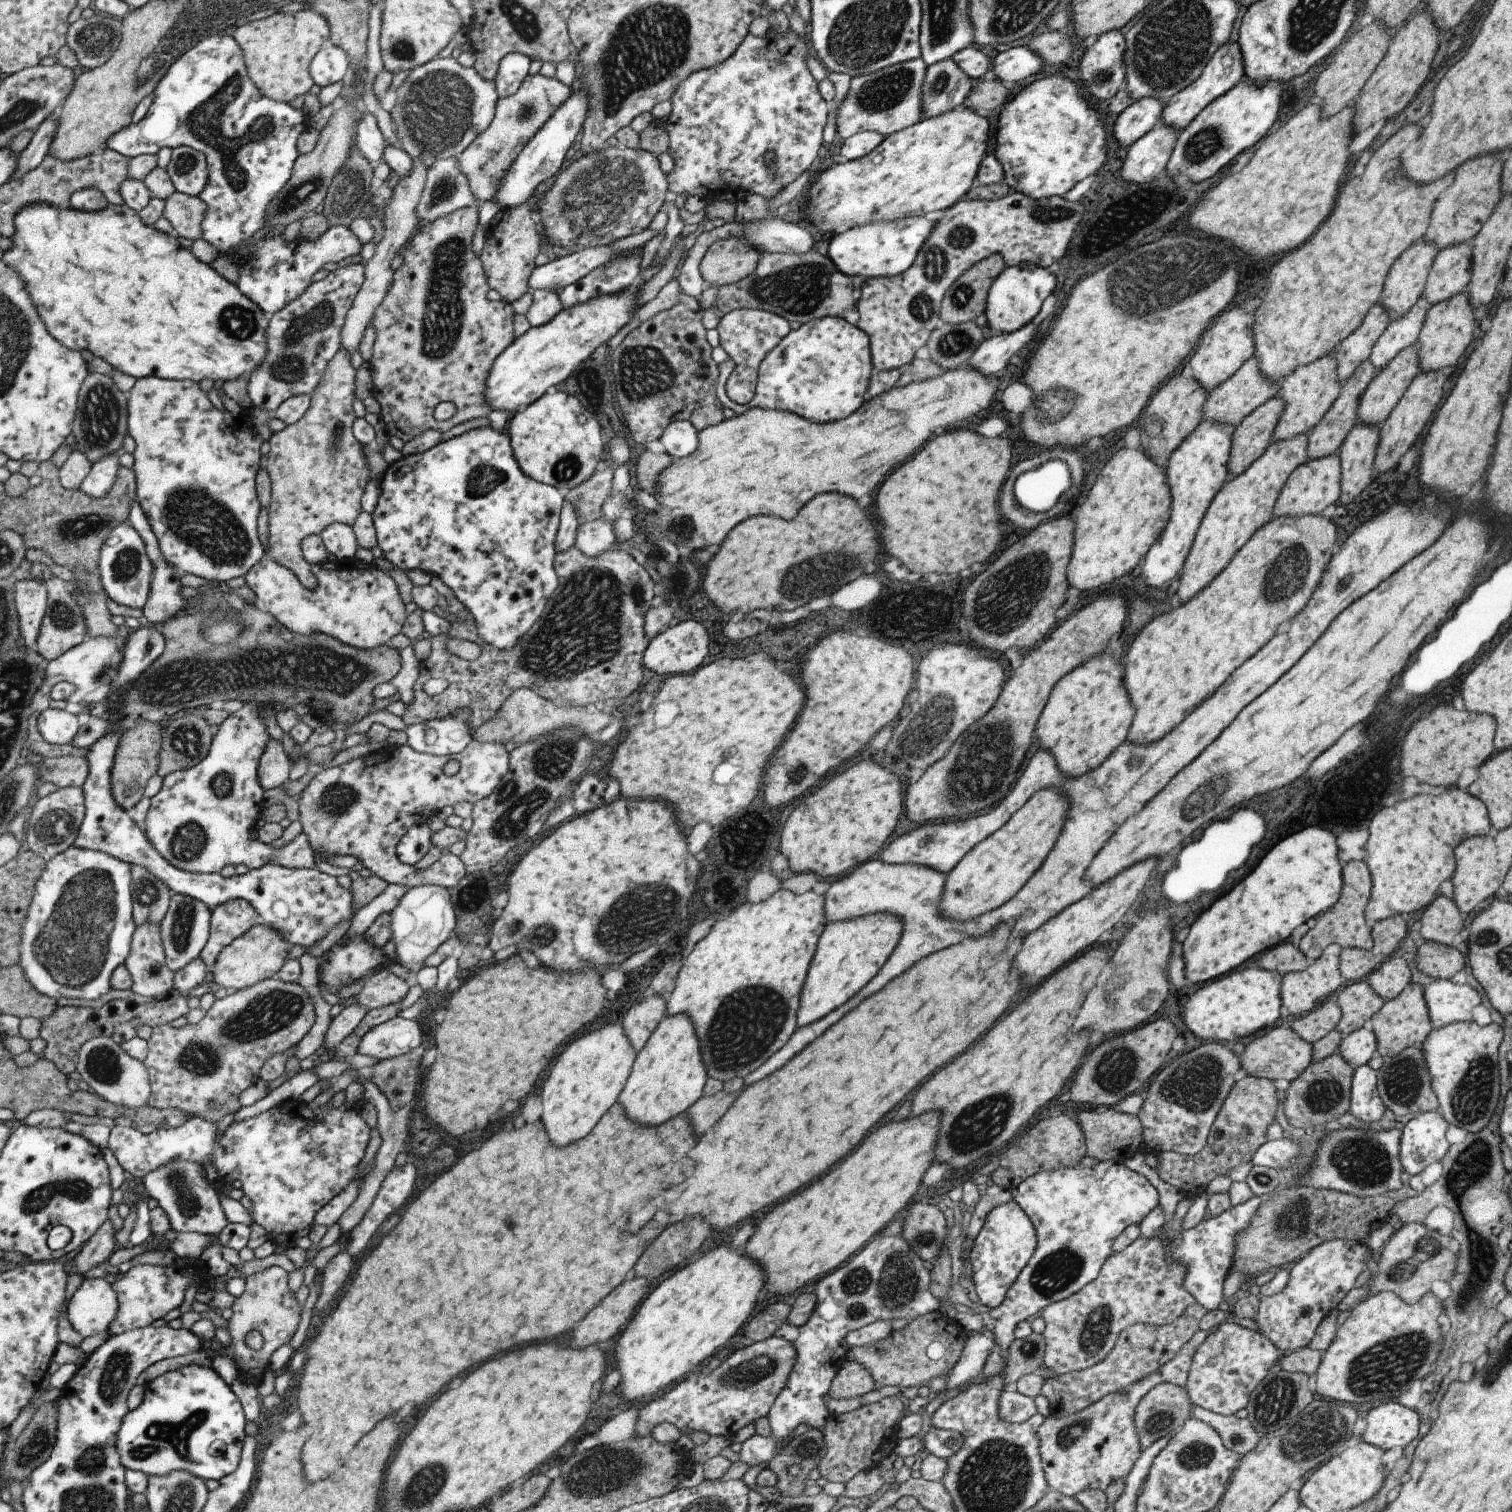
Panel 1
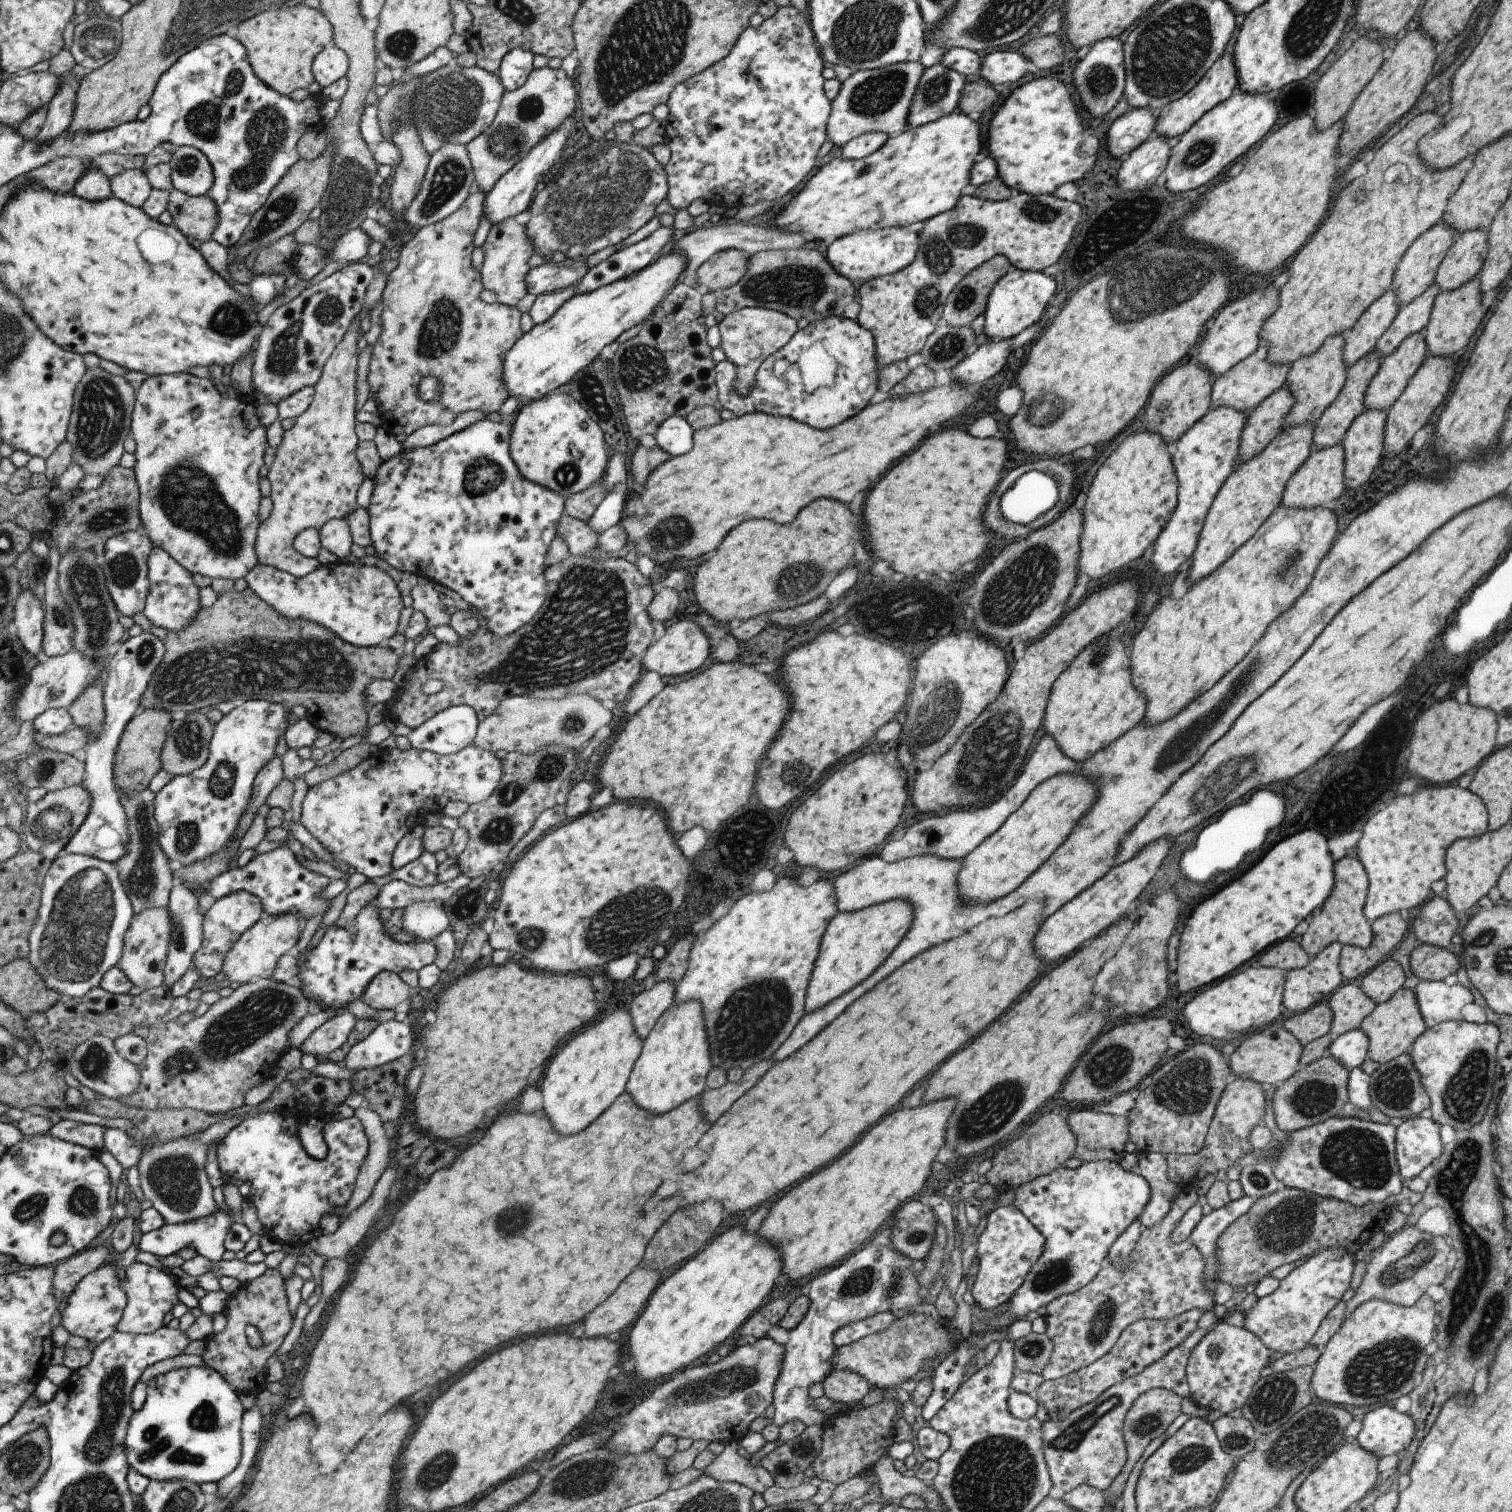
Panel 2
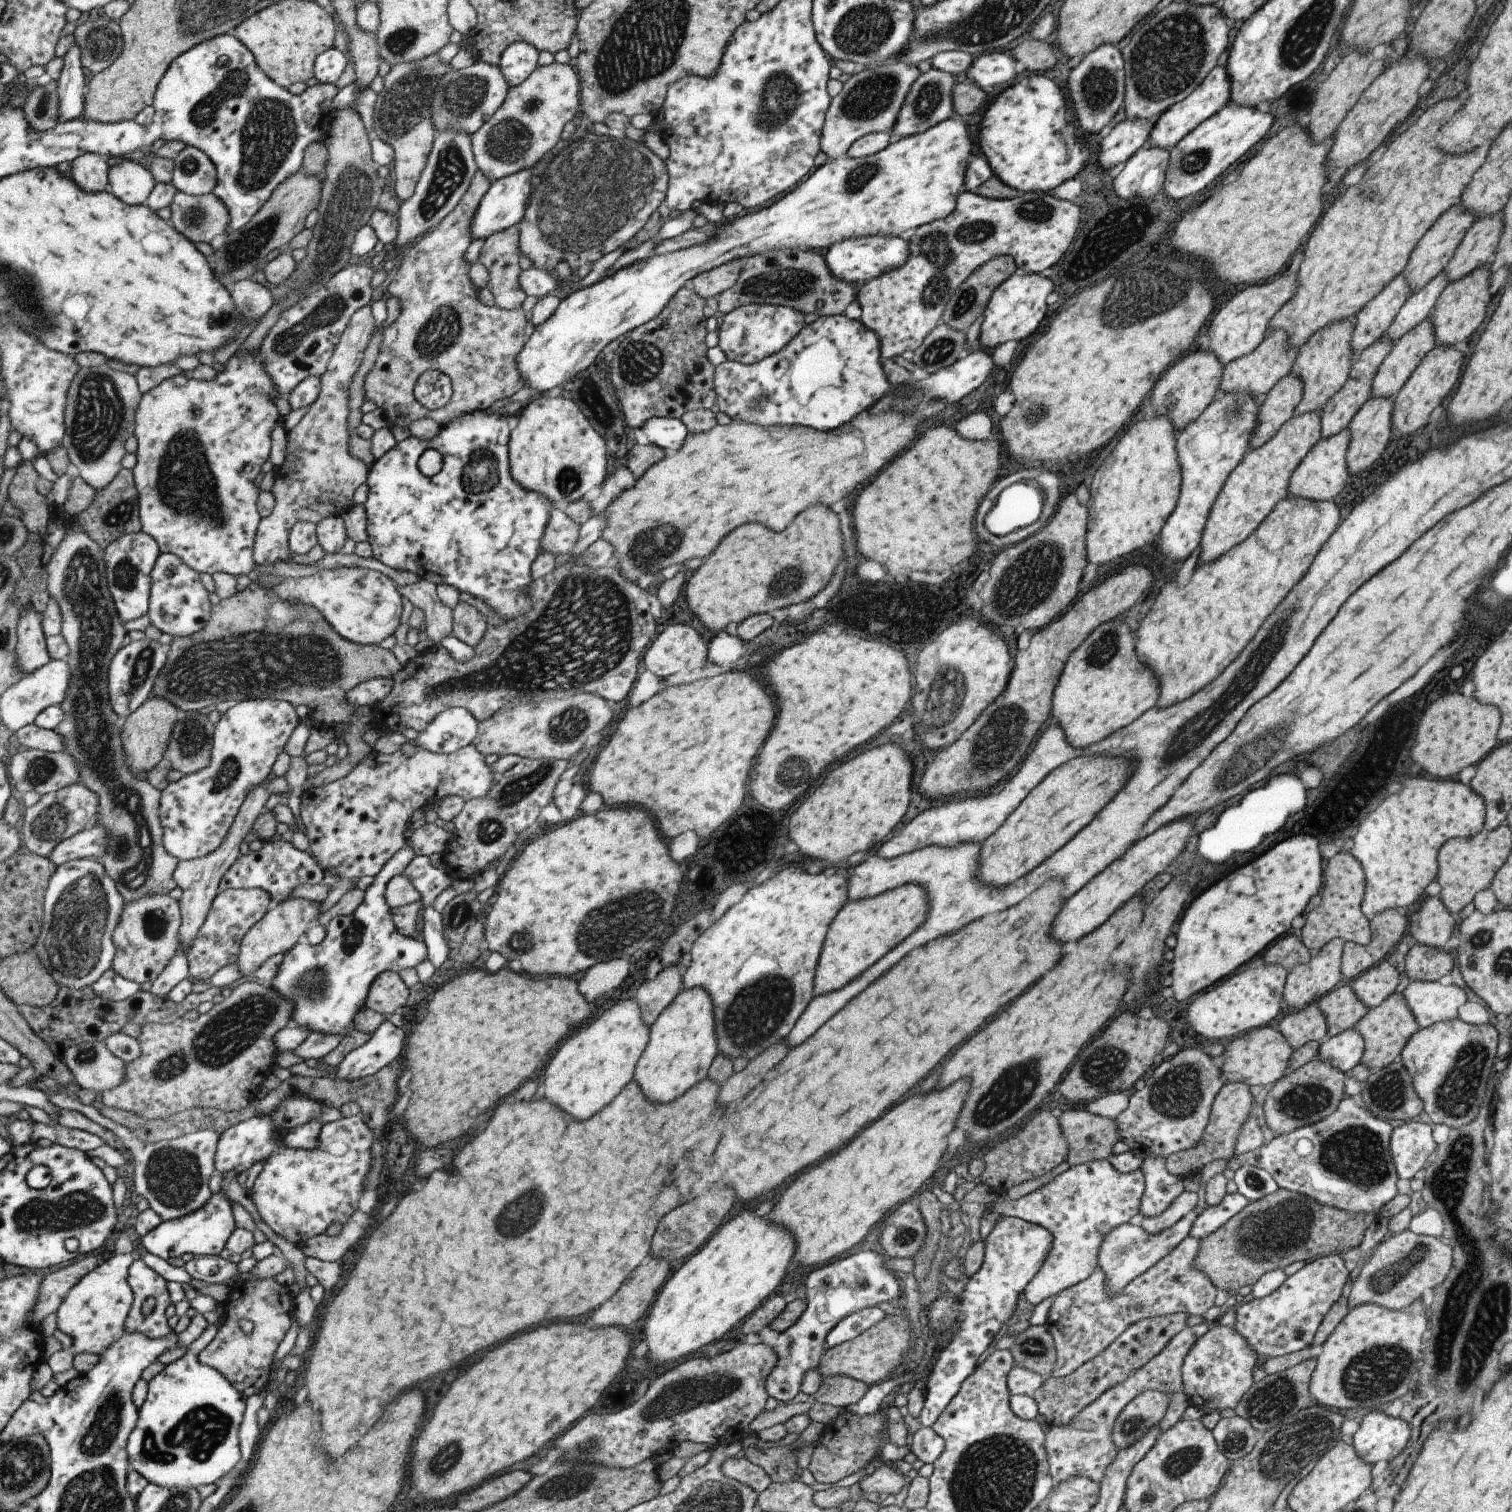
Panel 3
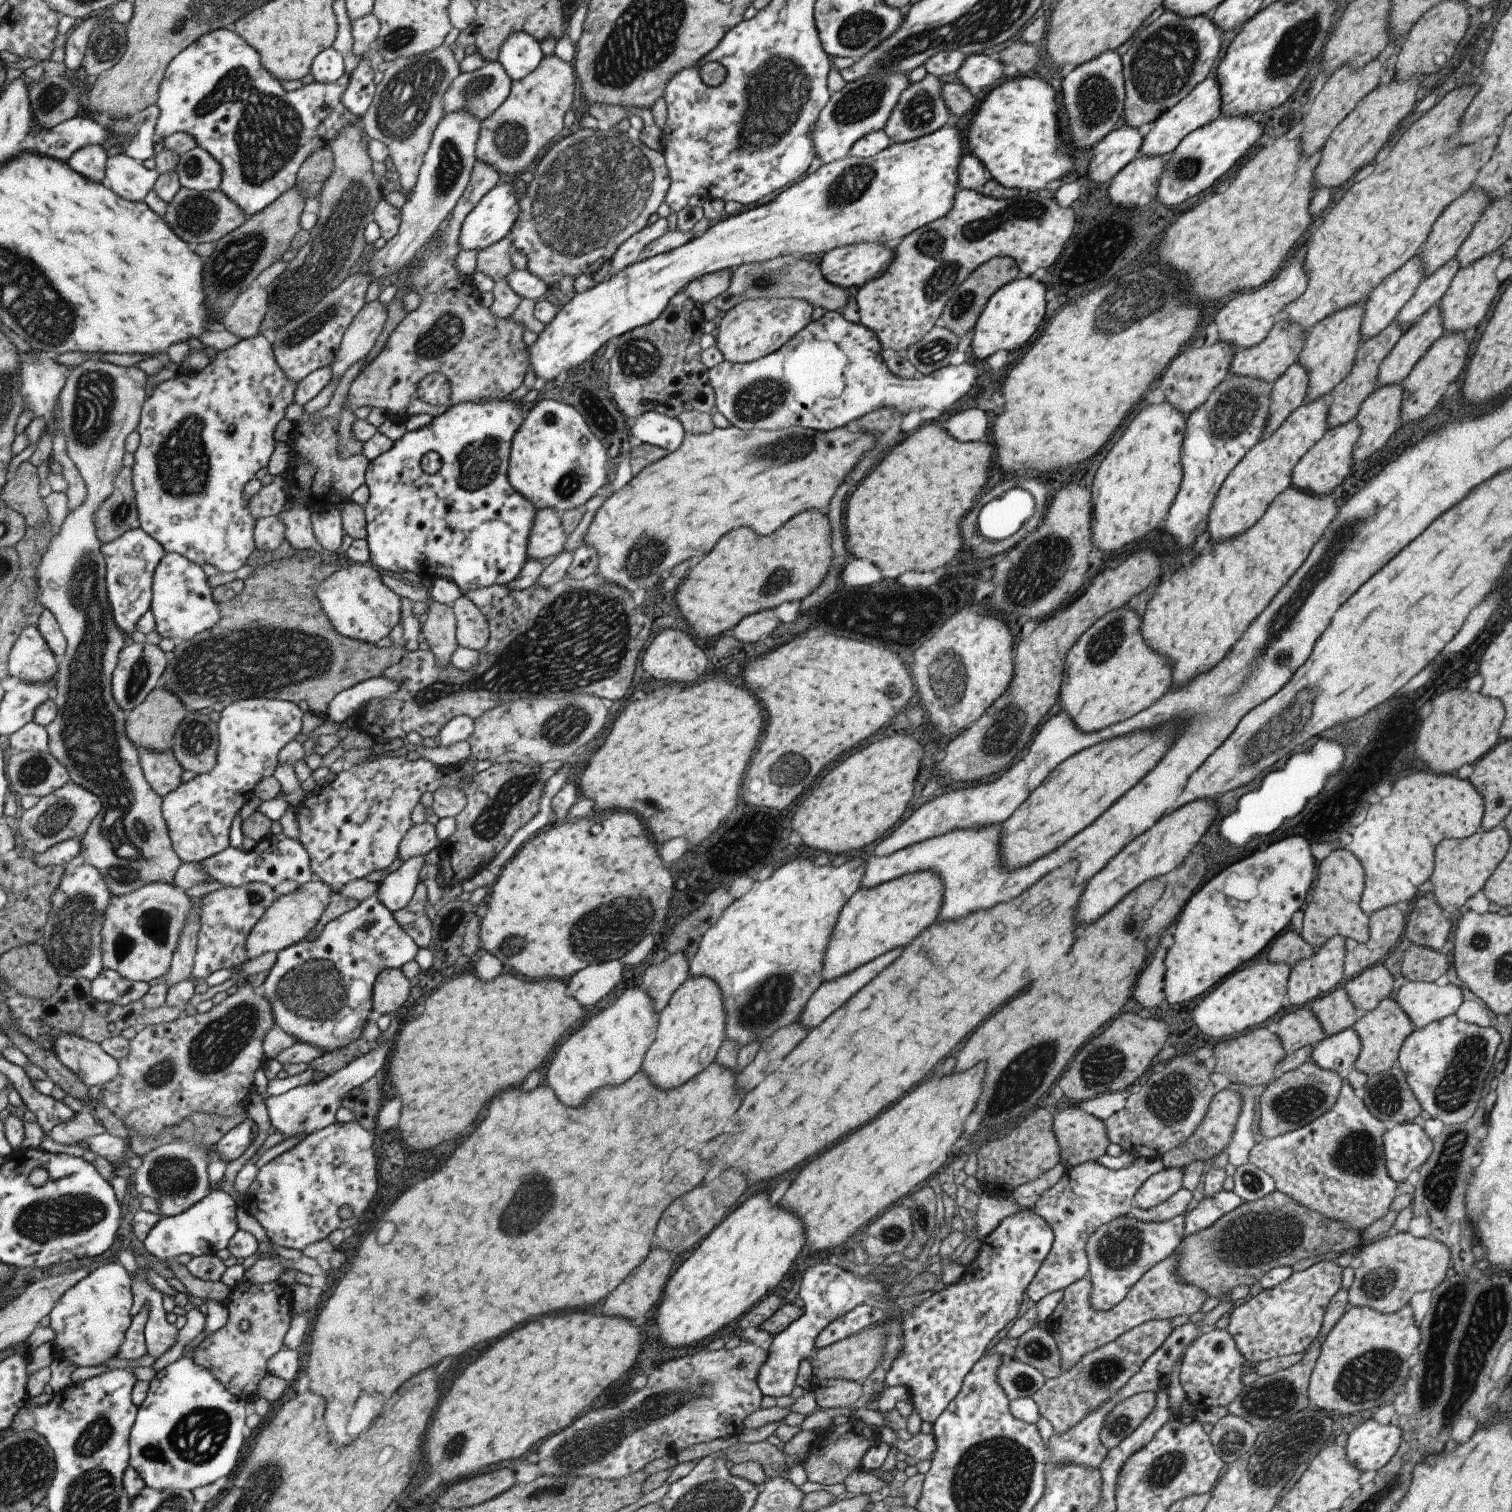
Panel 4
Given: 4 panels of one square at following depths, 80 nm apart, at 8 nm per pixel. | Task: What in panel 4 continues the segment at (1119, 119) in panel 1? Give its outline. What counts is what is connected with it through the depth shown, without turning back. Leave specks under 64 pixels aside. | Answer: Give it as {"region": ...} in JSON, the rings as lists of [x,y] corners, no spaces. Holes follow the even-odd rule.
{"region":[[[1127,125],[1108,132],[1095,146],[1086,170],[1091,184],[1111,180],[1128,163],[1137,158],[1142,131]]]}

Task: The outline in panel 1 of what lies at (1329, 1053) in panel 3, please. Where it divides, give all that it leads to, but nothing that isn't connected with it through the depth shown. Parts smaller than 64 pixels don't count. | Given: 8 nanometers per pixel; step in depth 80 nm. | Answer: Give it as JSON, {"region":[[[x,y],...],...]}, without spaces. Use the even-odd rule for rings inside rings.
{"region":[[[1368,1025],[1343,1036],[1335,1053],[1354,1069],[1365,1065],[1375,1054],[1376,1040]]]}

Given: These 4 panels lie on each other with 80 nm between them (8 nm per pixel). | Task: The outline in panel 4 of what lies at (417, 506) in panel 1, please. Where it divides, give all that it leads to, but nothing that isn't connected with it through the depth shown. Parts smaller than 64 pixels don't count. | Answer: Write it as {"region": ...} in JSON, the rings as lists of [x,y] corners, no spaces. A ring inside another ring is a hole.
{"region":[[[505,397],[481,399],[480,401],[463,401],[449,407],[440,415],[432,417],[426,426],[414,431],[405,431],[401,438],[392,442],[391,448],[387,452],[368,461],[368,468],[364,472],[364,484],[368,488],[368,499],[362,506],[366,526],[364,539],[369,553],[368,561],[373,566],[377,566],[379,570],[387,570],[387,572],[395,572],[395,574],[411,571],[418,574],[419,577],[427,577],[429,580],[439,577],[446,578],[466,592],[468,590],[482,589],[489,585],[505,586],[508,582],[511,582],[527,560],[526,540],[533,515],[537,511],[534,505],[529,504],[527,500],[511,488],[506,477],[510,442],[514,432],[520,427],[528,408],[528,404],[521,404],[517,400],[507,400]],[[427,452],[437,452],[439,455],[439,469],[434,474],[425,473],[419,465],[421,456],[427,454]]]}

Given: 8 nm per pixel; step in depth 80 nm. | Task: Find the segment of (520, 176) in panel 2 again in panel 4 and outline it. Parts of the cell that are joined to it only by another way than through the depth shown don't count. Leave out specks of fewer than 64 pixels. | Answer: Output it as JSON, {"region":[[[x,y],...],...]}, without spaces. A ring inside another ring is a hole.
{"region":[[[508,179],[498,182],[489,192],[486,192],[460,224],[456,240],[460,250],[475,250],[475,252],[483,250],[509,233],[518,213],[518,198]]]}

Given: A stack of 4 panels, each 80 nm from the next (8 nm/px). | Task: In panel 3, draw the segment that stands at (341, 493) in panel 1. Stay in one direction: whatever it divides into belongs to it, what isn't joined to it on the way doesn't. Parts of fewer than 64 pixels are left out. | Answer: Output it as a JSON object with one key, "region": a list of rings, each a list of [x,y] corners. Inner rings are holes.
{"region":[[[367,304],[351,316],[347,330],[340,336],[340,342],[336,344],[336,350],[328,360],[327,370],[321,375],[319,398],[300,422],[287,432],[285,462],[274,470],[273,492],[276,507],[271,516],[262,517],[256,534],[256,564],[275,564],[279,560],[288,560],[292,528],[305,521],[317,524],[327,515],[340,515],[349,510],[353,506],[351,497],[355,488],[366,482],[368,466],[358,458],[353,458],[348,451],[346,388],[363,358],[371,332],[373,316],[371,307]]]}

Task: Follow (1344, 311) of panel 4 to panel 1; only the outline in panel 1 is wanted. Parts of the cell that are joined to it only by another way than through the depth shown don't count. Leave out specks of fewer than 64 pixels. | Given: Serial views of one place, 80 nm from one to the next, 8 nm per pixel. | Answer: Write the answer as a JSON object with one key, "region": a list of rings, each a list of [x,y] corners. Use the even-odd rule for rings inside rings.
{"region":[[[1336,351],[1320,356],[1316,361],[1300,367],[1295,367],[1281,381],[1280,389],[1275,396],[1284,402],[1284,409],[1272,432],[1273,441],[1287,440],[1288,438],[1307,434],[1323,418],[1325,411],[1337,398],[1342,387],[1336,375]]]}

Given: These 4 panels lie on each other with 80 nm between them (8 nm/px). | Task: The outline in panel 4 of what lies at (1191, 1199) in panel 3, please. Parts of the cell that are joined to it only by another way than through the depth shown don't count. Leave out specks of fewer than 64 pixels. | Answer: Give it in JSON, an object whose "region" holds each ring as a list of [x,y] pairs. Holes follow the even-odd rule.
{"region":[[[1181,1187],[1176,1193],[1173,1193],[1167,1200],[1156,1204],[1151,1208],[1140,1209],[1132,1206],[1128,1215],[1141,1221],[1161,1222],[1172,1219],[1174,1216],[1183,1215],[1187,1204],[1191,1198],[1191,1192]]]}

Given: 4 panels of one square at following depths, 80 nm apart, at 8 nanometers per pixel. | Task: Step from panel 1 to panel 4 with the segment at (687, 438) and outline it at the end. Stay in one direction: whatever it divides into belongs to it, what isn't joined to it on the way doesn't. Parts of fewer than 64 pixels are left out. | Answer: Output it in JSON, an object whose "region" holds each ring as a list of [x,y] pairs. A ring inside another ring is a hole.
{"region":[[[654,410],[642,412],[628,422],[629,436],[635,443],[641,442],[673,452],[683,440],[682,424],[673,417],[668,417]]]}

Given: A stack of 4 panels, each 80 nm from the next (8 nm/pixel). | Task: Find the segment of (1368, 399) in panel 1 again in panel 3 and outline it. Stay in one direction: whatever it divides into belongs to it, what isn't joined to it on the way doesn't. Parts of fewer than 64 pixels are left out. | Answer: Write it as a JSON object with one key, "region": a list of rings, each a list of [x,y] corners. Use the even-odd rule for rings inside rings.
{"region":[[[1431,316],[1425,317],[1393,342],[1392,349],[1374,374],[1371,397],[1395,396],[1417,363],[1436,345],[1429,318]]]}

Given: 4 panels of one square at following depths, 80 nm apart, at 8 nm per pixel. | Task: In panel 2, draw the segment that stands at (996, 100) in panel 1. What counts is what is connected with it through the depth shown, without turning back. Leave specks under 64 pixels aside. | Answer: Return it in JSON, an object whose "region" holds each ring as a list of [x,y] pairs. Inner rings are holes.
{"region":[[[981,78],[965,82],[960,92],[957,111],[964,115],[977,117],[985,108],[989,108],[997,98],[997,92]]]}

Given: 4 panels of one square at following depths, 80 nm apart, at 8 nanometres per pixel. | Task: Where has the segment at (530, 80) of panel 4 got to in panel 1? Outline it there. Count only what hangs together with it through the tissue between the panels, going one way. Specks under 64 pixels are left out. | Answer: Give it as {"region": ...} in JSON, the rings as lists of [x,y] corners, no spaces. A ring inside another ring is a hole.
{"region":[[[539,73],[527,75],[519,88],[508,97],[498,97],[493,120],[465,149],[458,154],[458,169],[465,175],[469,190],[479,203],[492,200],[500,180],[511,163],[520,154],[528,140],[543,126],[543,123],[570,96],[570,86],[562,84],[555,77]]]}

